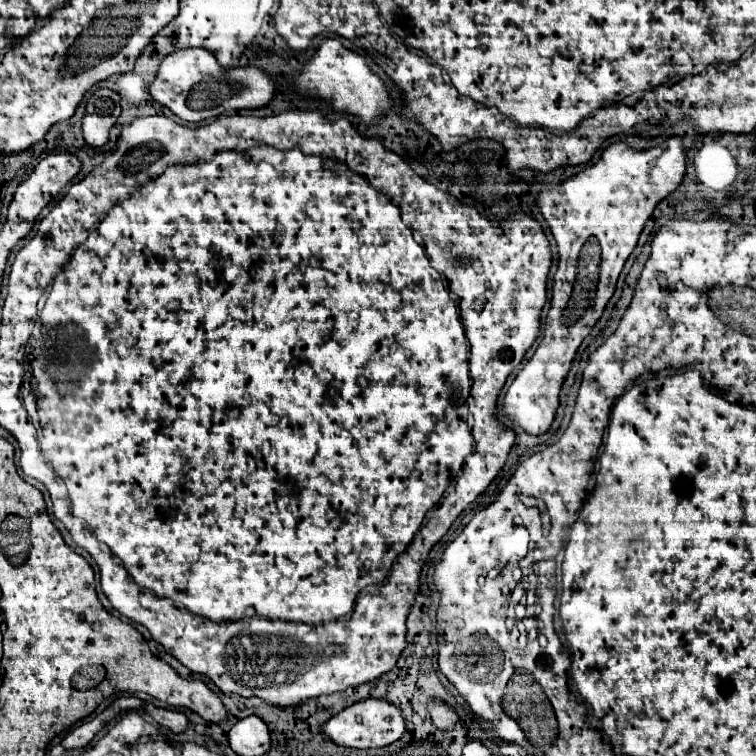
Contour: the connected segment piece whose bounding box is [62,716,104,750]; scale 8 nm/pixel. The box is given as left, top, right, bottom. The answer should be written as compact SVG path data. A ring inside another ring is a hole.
M96 716L96 718L88 720L88 722L80 724L80 726L74 728L72 732L68 732L66 738L62 740L62 746L64 746L66 750L86 748L86 746L92 742L92 738L102 730L103 726L104 722L100 719L100 716Z

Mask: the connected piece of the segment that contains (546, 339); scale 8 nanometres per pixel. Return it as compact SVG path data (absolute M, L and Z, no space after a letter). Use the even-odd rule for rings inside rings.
M670 136L668 140L664 140L664 144L650 150L634 150L626 142L614 142L604 150L602 158L596 164L584 168L580 174L568 180L562 180L560 184L554 184L552 190L540 190L536 198L536 208L544 216L556 240L560 262L554 276L552 306L546 316L546 330L542 342L538 344L528 364L518 372L518 376L514 378L504 396L504 416L508 416L522 432L530 436L540 436L550 428L558 408L560 386L570 370L578 346L590 334L592 326L600 320L608 300L612 298L624 262L636 248L638 236L646 220L652 216L652 210L660 200L664 200L680 186L684 174L686 174L686 150L682 136Z

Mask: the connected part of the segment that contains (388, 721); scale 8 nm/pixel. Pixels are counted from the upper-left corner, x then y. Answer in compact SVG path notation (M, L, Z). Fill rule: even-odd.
M372 698L344 708L342 712L338 712L336 716L332 716L328 722L322 724L322 732L334 744L346 746L346 748L360 748L360 750L388 746L388 744L396 742L404 734L404 730L406 730L406 726L404 726L404 718L402 718L400 710L392 704L388 704L386 700L372 700Z

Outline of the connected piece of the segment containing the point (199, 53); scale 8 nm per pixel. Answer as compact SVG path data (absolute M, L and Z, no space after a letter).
M182 48L168 54L150 84L150 96L186 122L202 122L230 110L260 108L274 96L272 78L258 68L222 68L204 48Z

